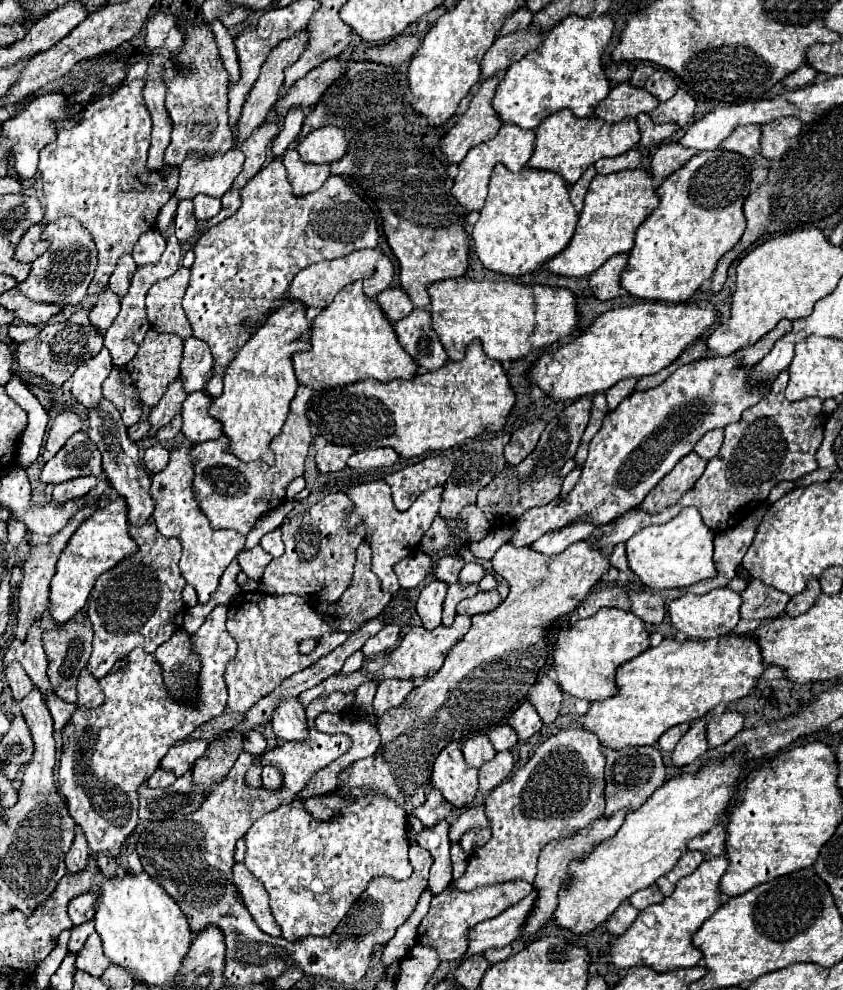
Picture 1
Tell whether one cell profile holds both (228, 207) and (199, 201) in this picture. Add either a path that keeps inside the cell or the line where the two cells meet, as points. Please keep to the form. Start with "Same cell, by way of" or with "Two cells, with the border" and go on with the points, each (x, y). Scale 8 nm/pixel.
Two cells, with the border (206, 221), (211, 220), (213, 217), (216, 217), (218, 215), (218, 212), (220, 212), (220, 210), (222, 209), (221, 199)

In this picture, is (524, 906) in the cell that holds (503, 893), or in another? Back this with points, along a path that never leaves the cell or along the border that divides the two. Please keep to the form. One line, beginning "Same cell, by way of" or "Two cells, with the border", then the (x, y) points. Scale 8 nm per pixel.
Two cells, with the border (468, 935), (470, 928), (484, 920), (491, 920), (499, 916), (504, 910), (511, 908), (514, 904), (518, 904), (520, 900), (526, 898), (533, 891)

